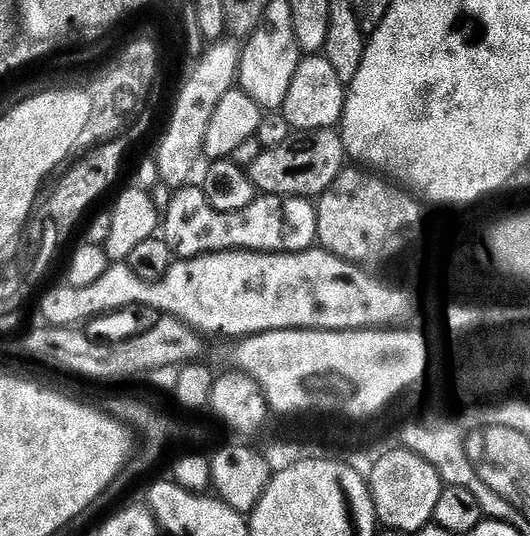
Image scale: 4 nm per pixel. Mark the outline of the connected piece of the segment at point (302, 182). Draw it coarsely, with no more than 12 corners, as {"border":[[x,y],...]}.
{"border":[[339,130],[289,134],[246,170],[261,196],[315,200],[346,169]]}

